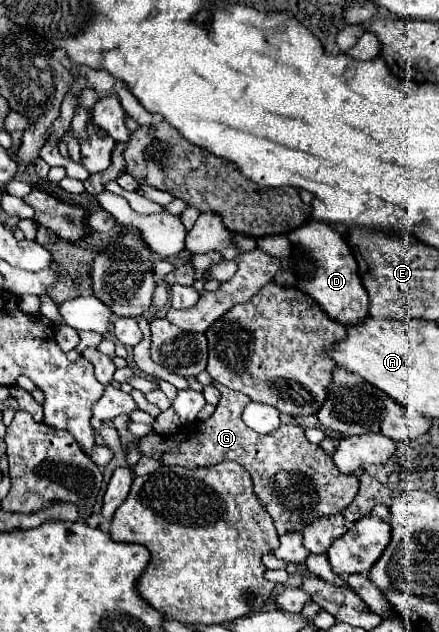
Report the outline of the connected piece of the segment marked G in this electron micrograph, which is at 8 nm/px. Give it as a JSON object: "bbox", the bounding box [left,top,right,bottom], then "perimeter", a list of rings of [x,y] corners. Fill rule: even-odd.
{"bbox":[113,381,359,535],"perimeter":[[[213,381],[213,386],[221,392],[221,401],[215,413],[207,421],[185,425],[169,437],[149,433],[137,439],[127,431],[129,415],[115,417],[113,423],[121,435],[123,449],[127,451],[129,441],[139,441],[143,455],[159,459],[163,465],[181,465],[185,469],[209,467],[227,459],[237,461],[251,473],[255,495],[263,501],[265,509],[273,517],[279,535],[287,531],[301,531],[305,525],[319,517],[341,513],[353,501],[359,491],[359,479],[355,475],[339,473],[339,469],[333,465],[331,455],[325,453],[321,445],[307,441],[303,427],[281,425],[275,433],[257,433],[249,429],[241,419],[247,405],[247,395],[231,391],[217,381]],[[279,471],[285,471],[293,477],[275,477]]]}

